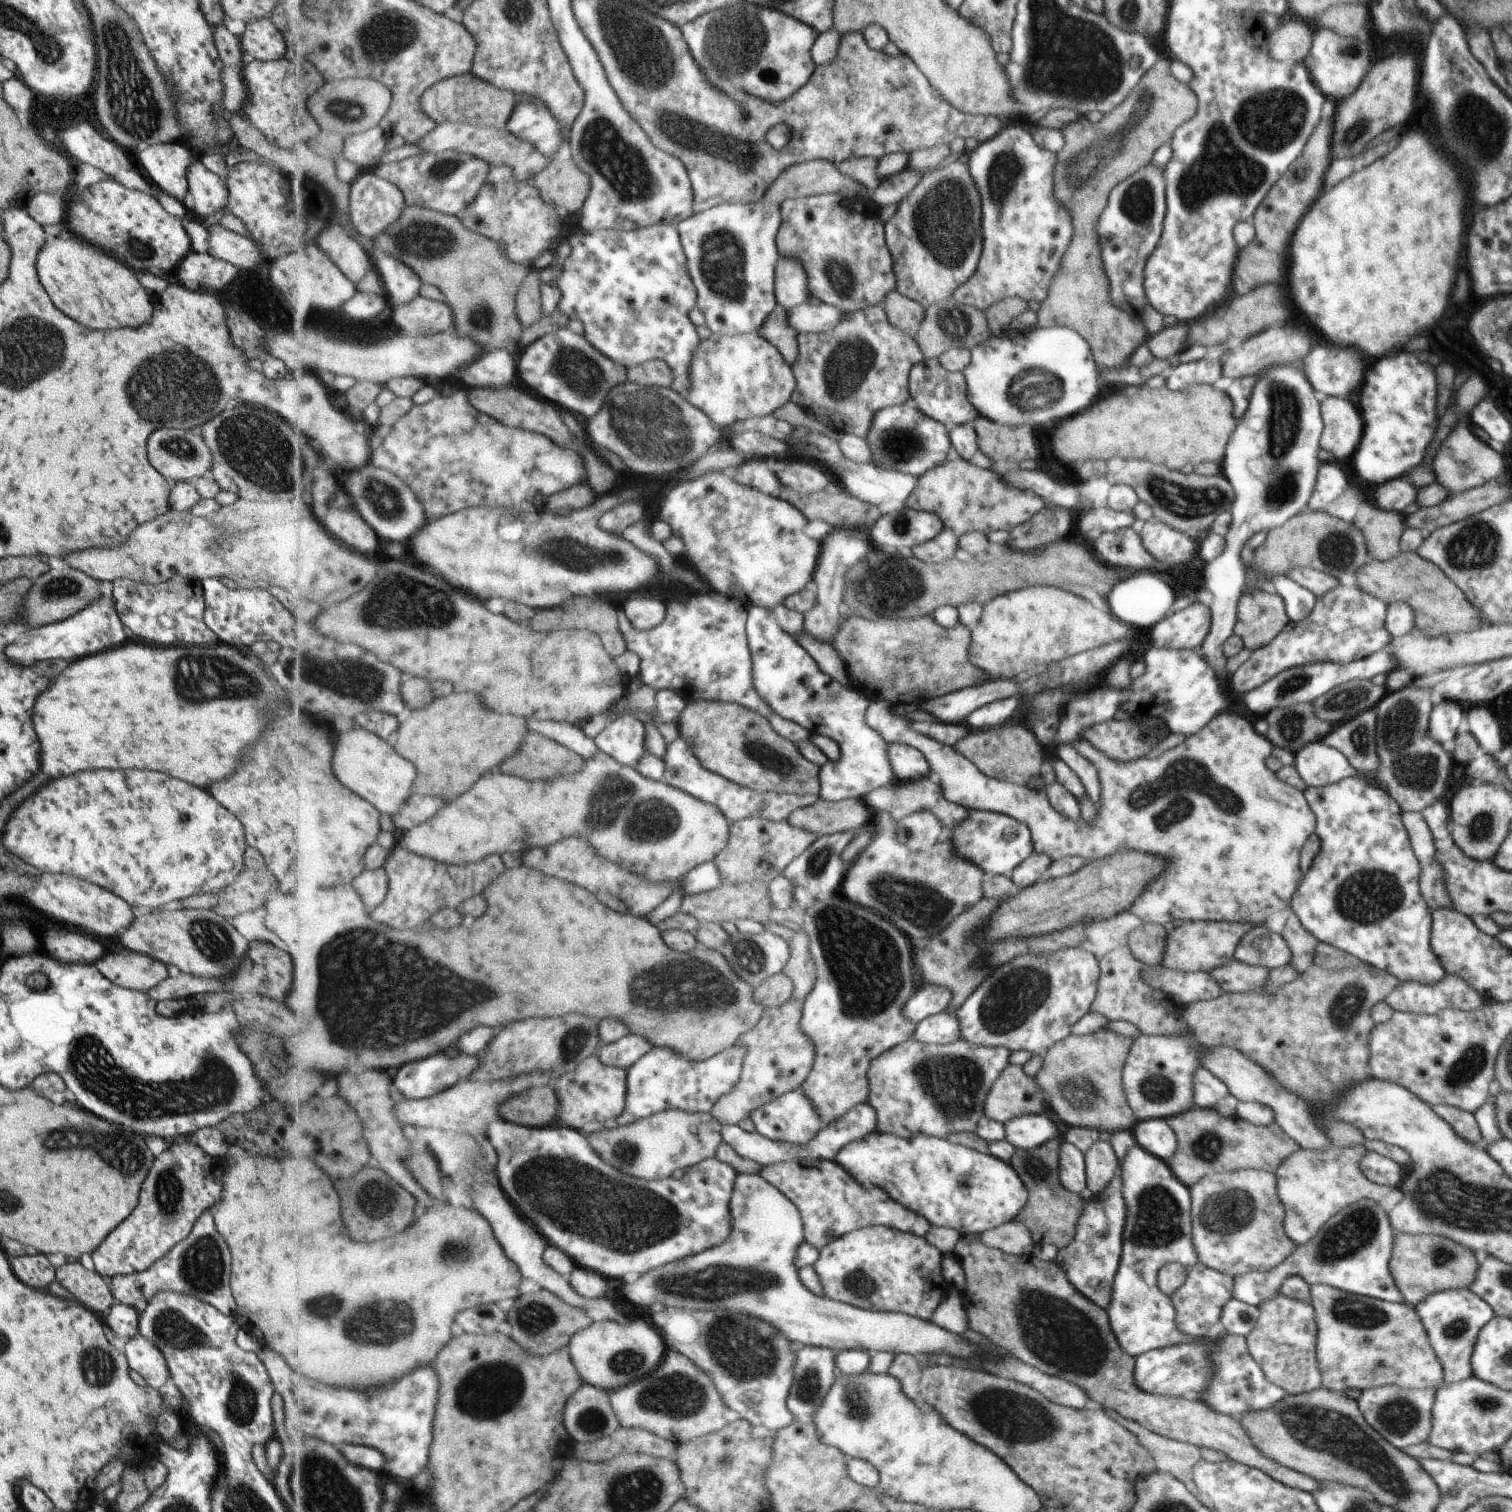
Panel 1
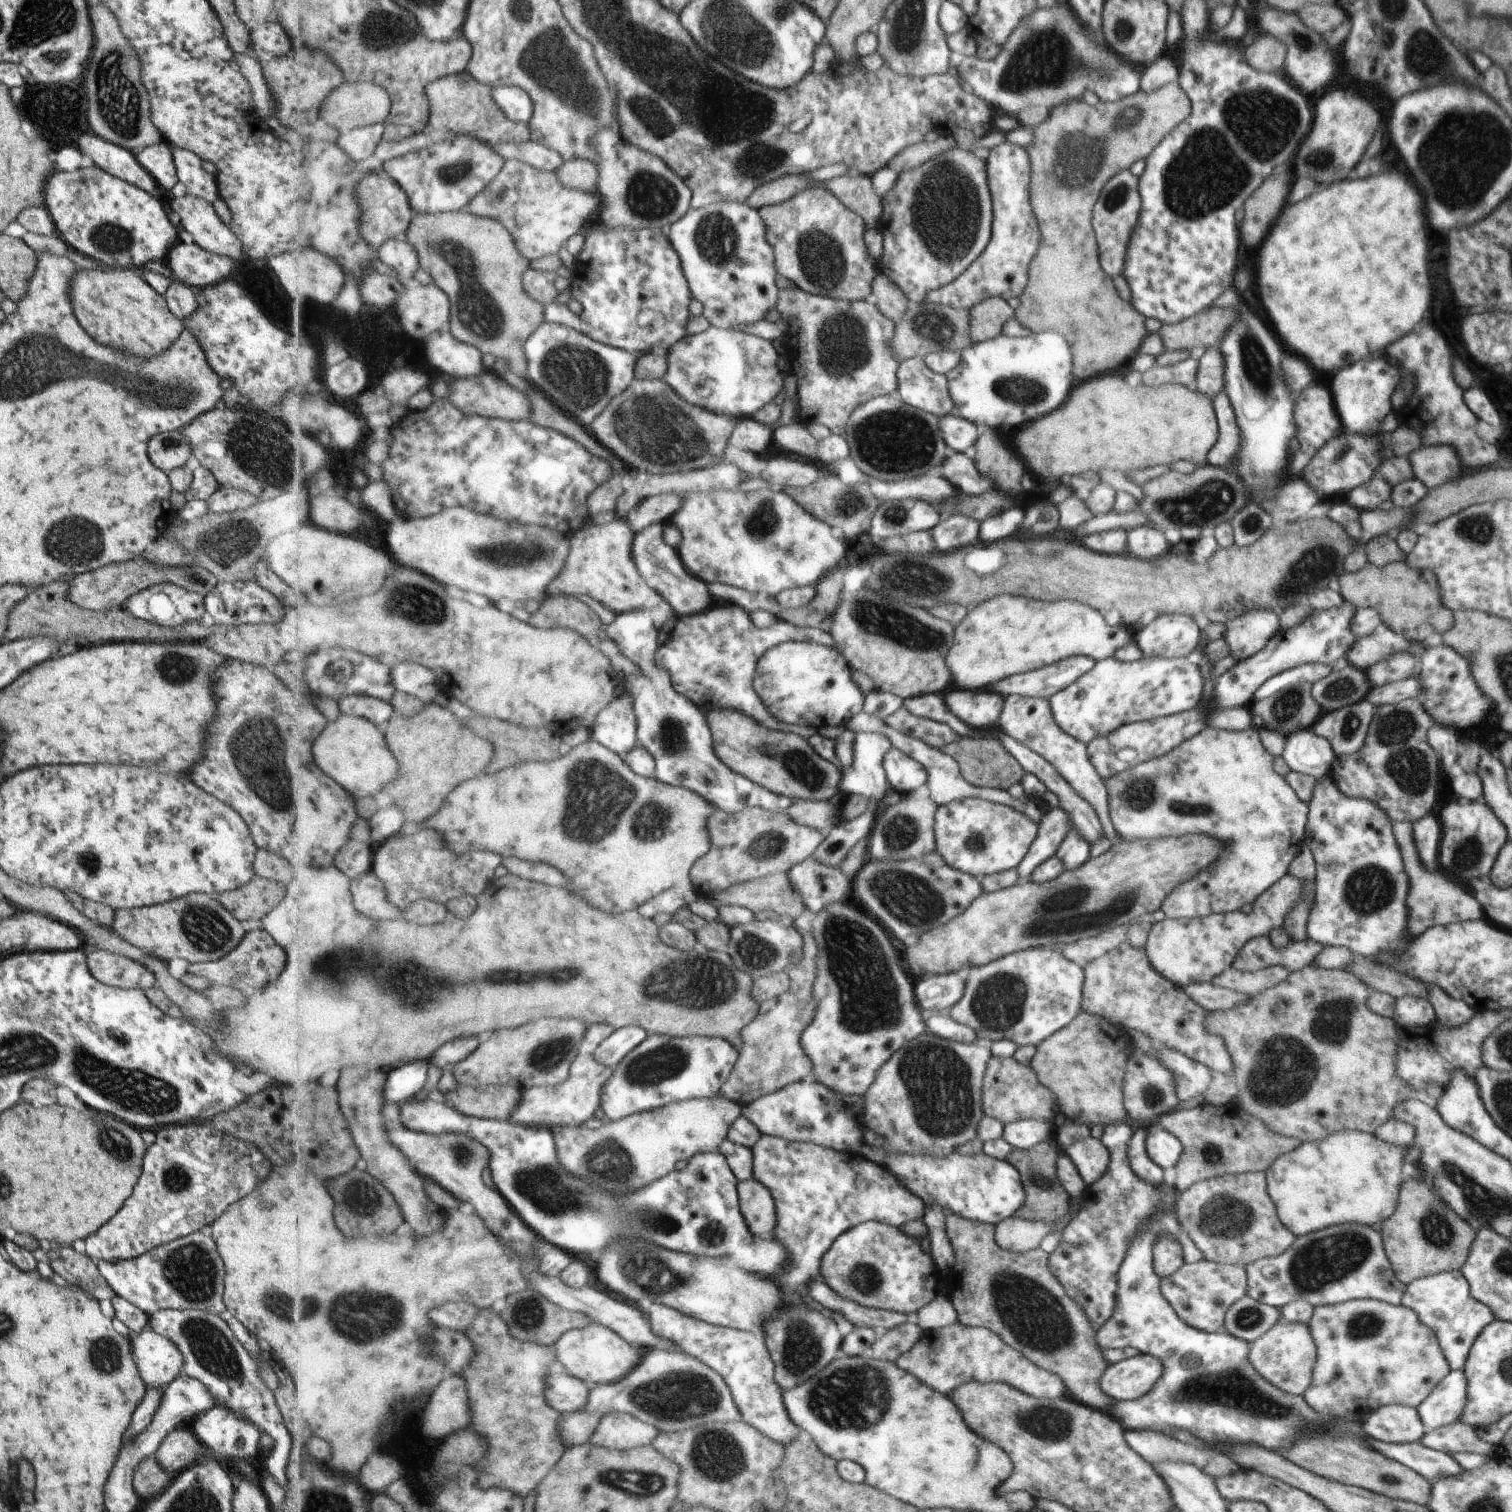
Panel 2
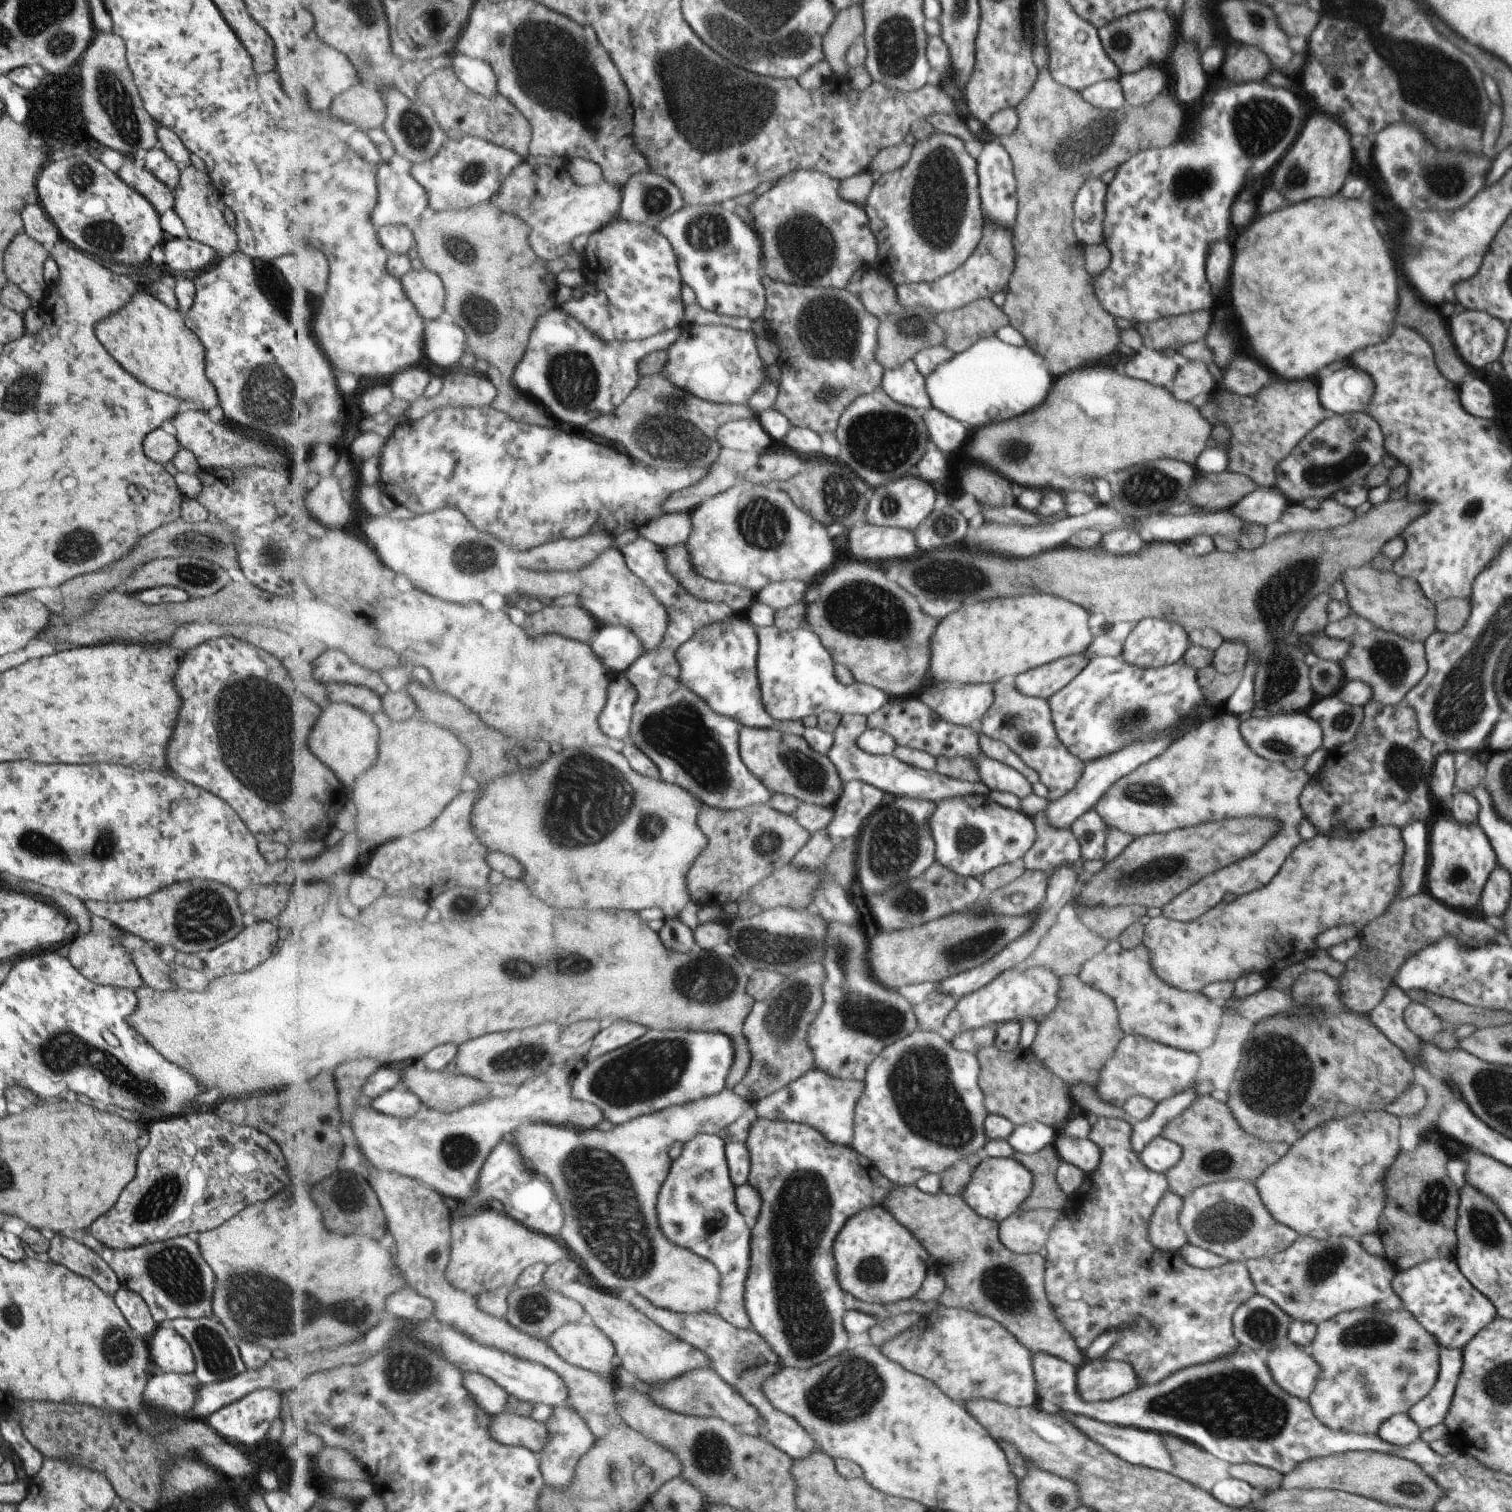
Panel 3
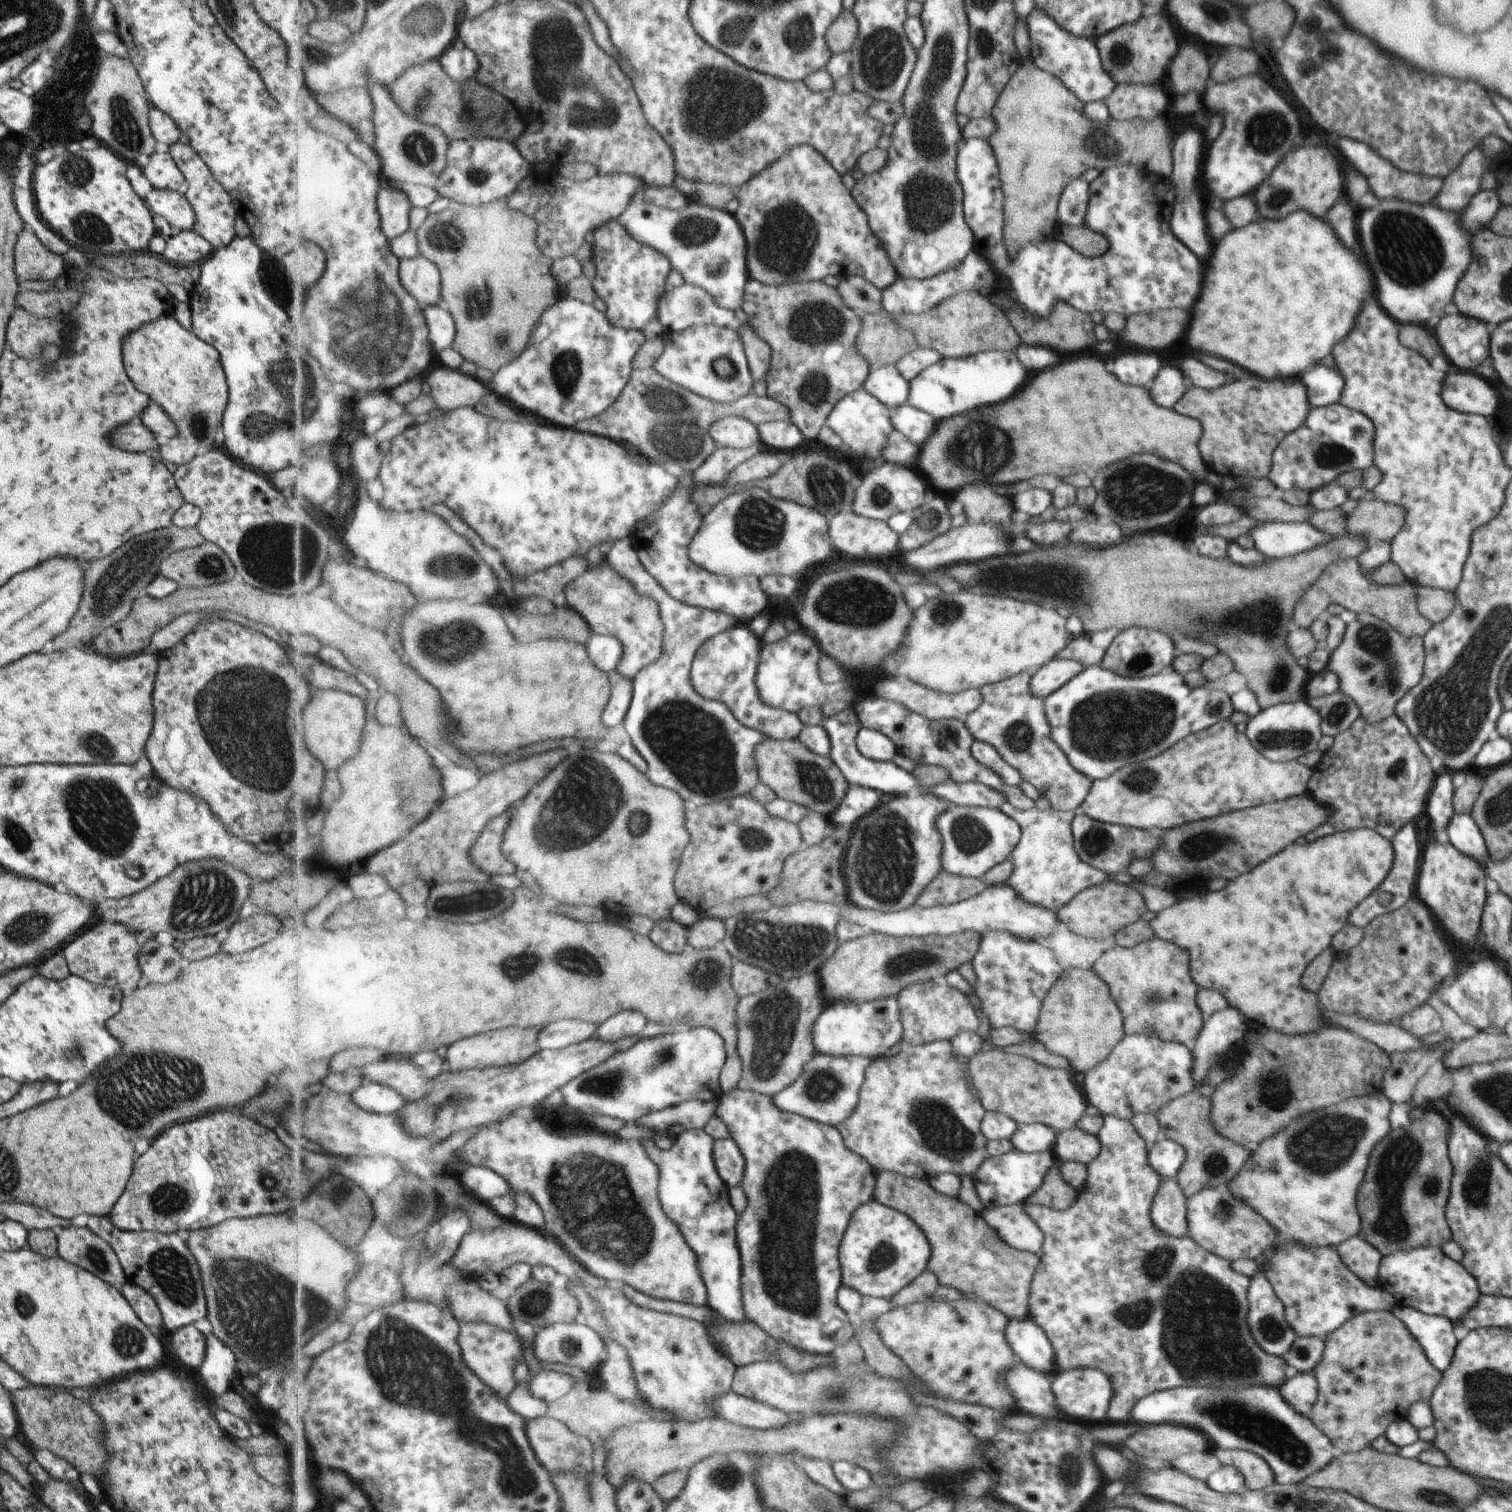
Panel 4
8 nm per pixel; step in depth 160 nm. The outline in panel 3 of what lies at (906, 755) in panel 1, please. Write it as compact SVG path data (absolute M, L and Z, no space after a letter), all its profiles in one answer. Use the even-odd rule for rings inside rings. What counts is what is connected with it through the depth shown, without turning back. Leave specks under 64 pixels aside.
M842 714L841 721L834 731L834 744L828 757L840 772L841 780L847 784L853 780L863 780L872 786L895 797L912 797L939 803L949 798L965 798L965 796L988 797L988 789L978 782L965 782L957 778L949 778L934 771L927 771L906 764L894 755L873 755L860 748L858 741L868 727L869 718L861 714Z

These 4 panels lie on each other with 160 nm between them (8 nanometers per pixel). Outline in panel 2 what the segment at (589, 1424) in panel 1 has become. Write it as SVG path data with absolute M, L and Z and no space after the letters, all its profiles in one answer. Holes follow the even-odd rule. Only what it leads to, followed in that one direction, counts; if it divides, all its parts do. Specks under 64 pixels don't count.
M563 1375L549 1377L546 1382L546 1400L554 1409L568 1413L580 1409L588 1397L588 1384L580 1378Z

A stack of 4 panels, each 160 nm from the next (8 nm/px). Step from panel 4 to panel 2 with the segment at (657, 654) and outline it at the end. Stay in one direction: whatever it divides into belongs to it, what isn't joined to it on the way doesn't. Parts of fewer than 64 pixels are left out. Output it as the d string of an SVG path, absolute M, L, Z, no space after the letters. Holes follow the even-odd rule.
M613 522L607 526L587 526L575 534L571 554L567 556L559 576L553 579L548 594L553 596L574 594L589 596L601 602L615 615L625 613L648 613L656 627L661 630L674 616L672 604L657 590L643 581L637 574L632 561L632 544L635 536L627 522Z

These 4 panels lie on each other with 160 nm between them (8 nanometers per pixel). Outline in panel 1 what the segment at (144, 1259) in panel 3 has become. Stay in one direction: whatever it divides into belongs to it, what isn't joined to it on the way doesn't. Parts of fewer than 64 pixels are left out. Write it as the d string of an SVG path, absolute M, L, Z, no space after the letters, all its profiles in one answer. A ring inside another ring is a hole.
M212 1208L203 1211L193 1223L189 1234L174 1244L160 1259L152 1262L145 1270L110 1278L112 1296L121 1304L133 1307L135 1300L146 1303L158 1292L173 1291L195 1297L216 1308L222 1315L233 1314L233 1297L229 1294L229 1252L225 1241L217 1234L212 1219Z

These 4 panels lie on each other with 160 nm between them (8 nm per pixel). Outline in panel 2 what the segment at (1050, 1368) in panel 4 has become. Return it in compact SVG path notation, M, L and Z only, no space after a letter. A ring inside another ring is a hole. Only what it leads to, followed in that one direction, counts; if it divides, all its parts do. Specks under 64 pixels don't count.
M1162 1211L1141 1222L1129 1252L1117 1270L1116 1304L1112 1316L1096 1330L1096 1342L1101 1349L1131 1346L1140 1353L1156 1357L1163 1364L1163 1371L1155 1386L1144 1395L1130 1401L1114 1400L1104 1412L1115 1419L1125 1431L1155 1431L1161 1434L1166 1429L1185 1431L1200 1441L1214 1445L1221 1453L1227 1453L1238 1445L1253 1445L1281 1455L1280 1450L1285 1451L1298 1441L1309 1439L1312 1431L1317 1431L1317 1428L1321 1429L1326 1424L1325 1416L1312 1409L1303 1396L1284 1393L1268 1380L1264 1380L1251 1363L1250 1344L1222 1330L1206 1333L1191 1328L1160 1295L1159 1277L1152 1268L1152 1244L1159 1235L1176 1238L1182 1248L1183 1262L1197 1263L1203 1258L1202 1252L1181 1230L1173 1211ZM1369 1437L1368 1444L1381 1456L1400 1461L1407 1468L1415 1470L1428 1482L1439 1477L1450 1478L1463 1470L1448 1454L1427 1448L1419 1442L1393 1444Z

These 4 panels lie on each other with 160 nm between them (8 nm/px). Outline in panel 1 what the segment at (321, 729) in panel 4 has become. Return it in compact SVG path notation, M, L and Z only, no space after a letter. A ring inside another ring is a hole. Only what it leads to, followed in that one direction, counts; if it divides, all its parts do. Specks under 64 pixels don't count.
M355 725L352 729L339 734L334 750L333 770L345 786L353 788L353 792L363 796L377 810L389 816L401 810L401 806L411 793L411 786L418 772L409 760L403 760L403 756L397 754L391 741L385 740L369 729Z

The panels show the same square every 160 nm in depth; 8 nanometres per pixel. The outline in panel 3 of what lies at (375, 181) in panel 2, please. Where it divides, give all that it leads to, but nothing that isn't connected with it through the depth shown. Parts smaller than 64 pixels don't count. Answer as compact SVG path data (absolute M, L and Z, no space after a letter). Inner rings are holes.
M396 155L387 163L379 164L377 184L379 184L379 202L371 214L373 226L379 231L383 226L405 226L415 218L422 218L425 208L429 207L427 190L410 174L411 162Z

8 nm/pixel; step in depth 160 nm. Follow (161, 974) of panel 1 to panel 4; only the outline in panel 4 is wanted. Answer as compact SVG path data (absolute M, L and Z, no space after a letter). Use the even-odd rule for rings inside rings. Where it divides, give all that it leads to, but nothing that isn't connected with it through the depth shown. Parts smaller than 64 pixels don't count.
M101 921L90 928L85 928L81 935L65 946L60 954L63 956L69 973L79 976L103 987L121 990L123 996L131 993L143 982L139 964L137 964L139 944L134 932L118 923Z

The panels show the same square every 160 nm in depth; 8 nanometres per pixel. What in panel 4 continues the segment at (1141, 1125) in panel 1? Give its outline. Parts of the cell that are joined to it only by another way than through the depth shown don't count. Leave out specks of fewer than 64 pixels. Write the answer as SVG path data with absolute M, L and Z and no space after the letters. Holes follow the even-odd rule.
M1158 1137L1157 1142L1147 1147L1148 1164L1160 1177L1174 1178L1185 1159L1184 1151L1179 1144Z

